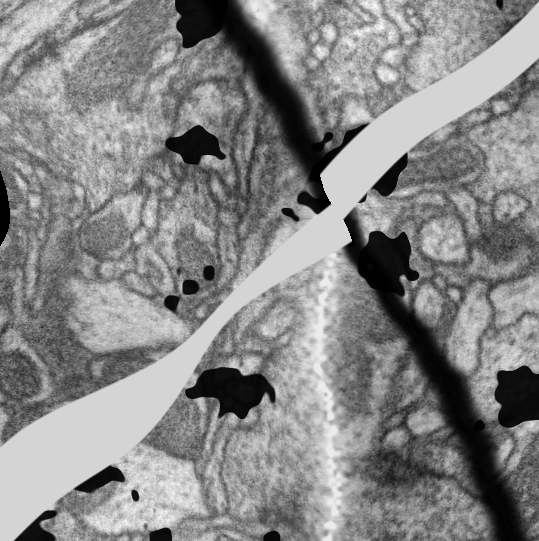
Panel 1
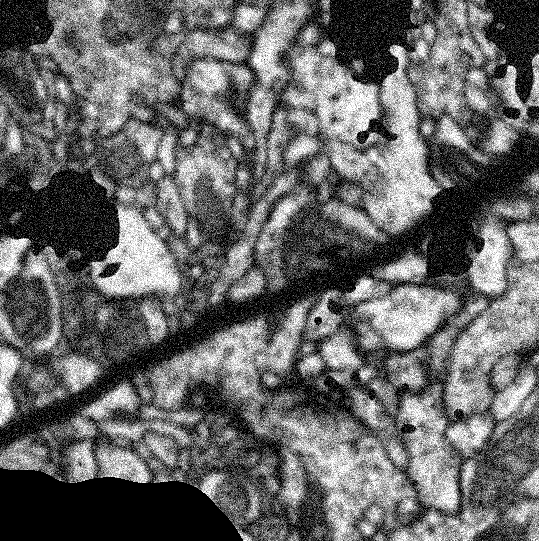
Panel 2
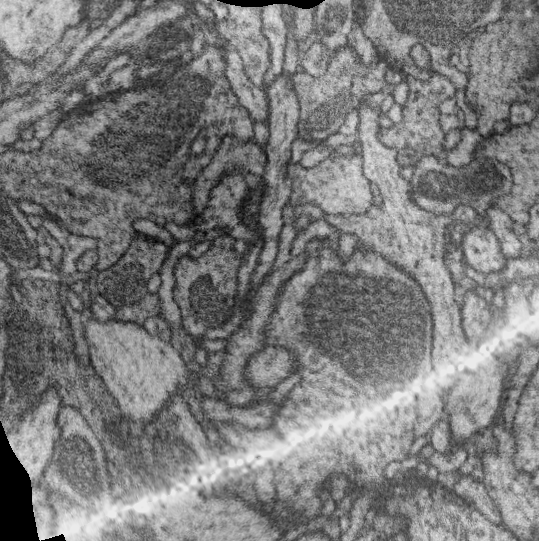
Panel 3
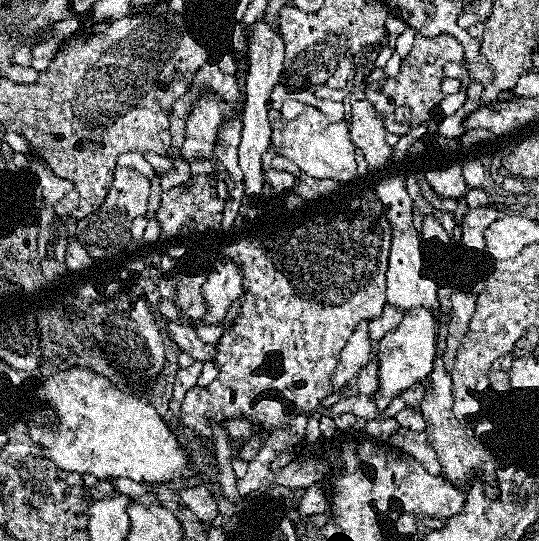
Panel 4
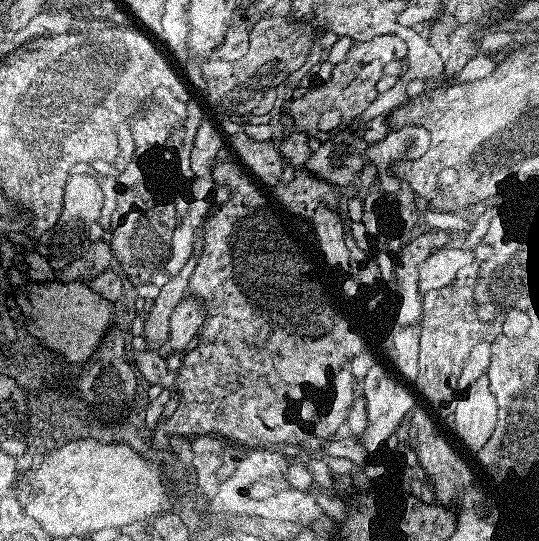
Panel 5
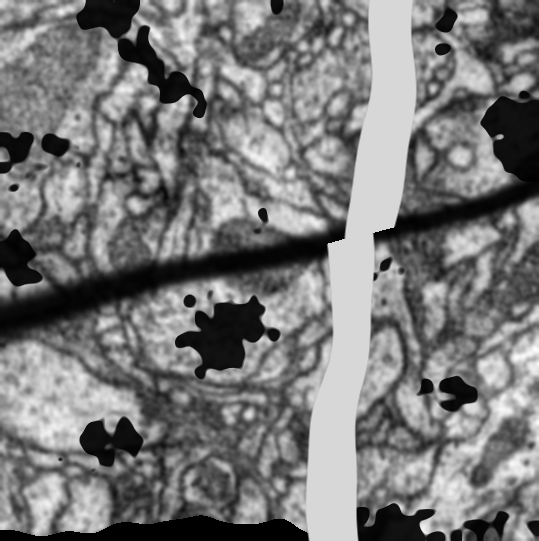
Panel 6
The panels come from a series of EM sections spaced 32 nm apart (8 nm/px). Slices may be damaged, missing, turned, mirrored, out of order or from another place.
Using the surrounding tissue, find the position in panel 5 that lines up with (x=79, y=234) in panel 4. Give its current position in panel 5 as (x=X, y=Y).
(x=40, y=250)

